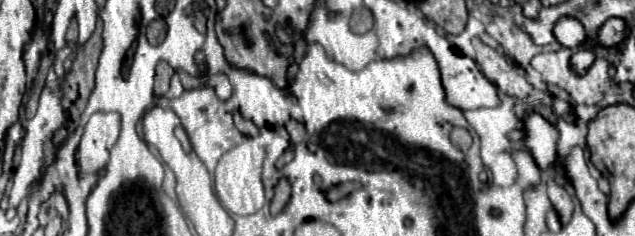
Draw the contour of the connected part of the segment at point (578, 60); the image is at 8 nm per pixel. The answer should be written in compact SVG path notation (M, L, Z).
M582 47L581 49L584 50L579 50L572 55L570 63L577 74L584 75L589 66L594 62L596 55L590 47Z

